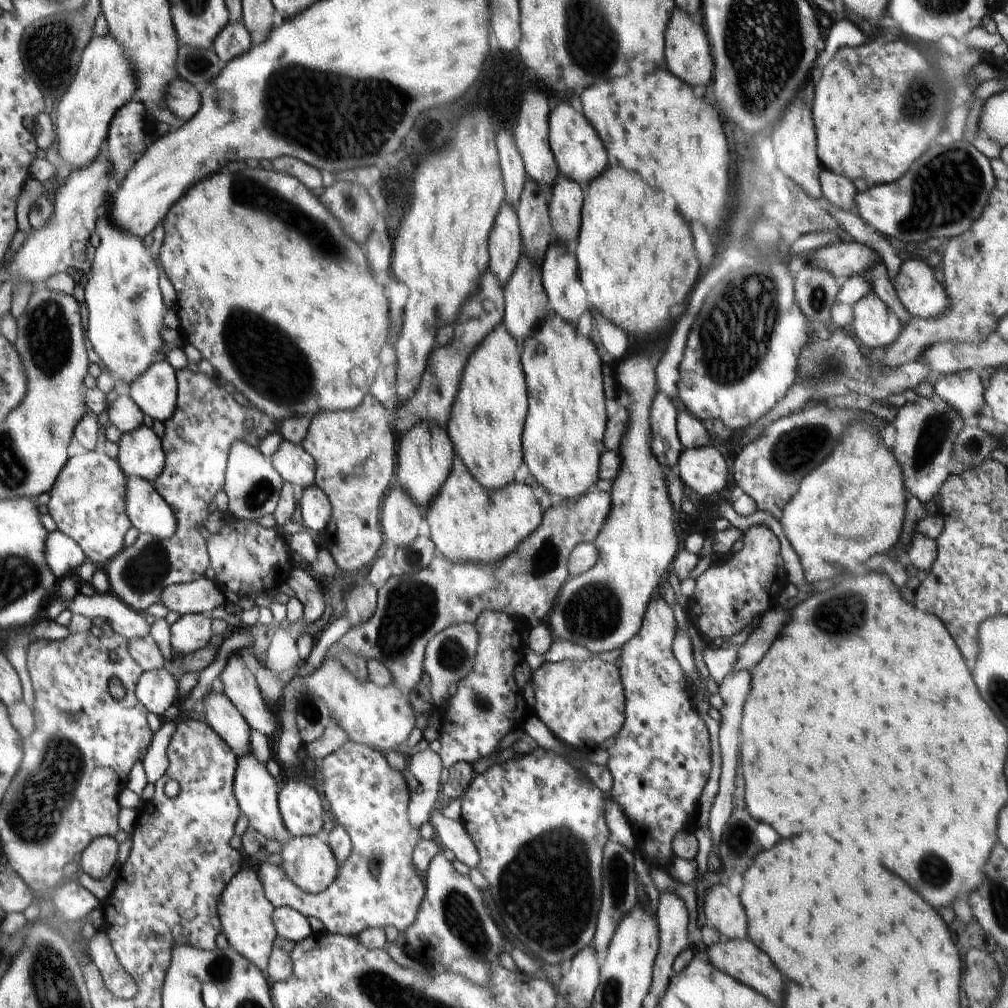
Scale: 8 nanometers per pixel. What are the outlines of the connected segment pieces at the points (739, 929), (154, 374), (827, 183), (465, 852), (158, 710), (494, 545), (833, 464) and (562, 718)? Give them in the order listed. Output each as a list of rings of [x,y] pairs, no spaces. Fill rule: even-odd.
[[[714,885],[704,899],[706,924],[728,939],[748,938],[746,914],[739,896],[727,885]]]
[[[166,360],[152,364],[147,372],[130,385],[130,396],[146,416],[164,422],[178,408],[178,376]]]
[[[823,167],[819,174],[823,198],[844,210],[854,210],[854,197],[858,192],[847,176]]]
[[[438,809],[432,810],[431,816],[429,822],[436,829],[436,834],[439,834],[443,848],[449,848],[458,861],[477,870],[480,855],[468,831],[459,821],[446,818]]]
[[[164,666],[158,670],[143,671],[136,694],[148,712],[161,717],[175,704],[178,686],[172,672]]]
[[[455,456],[455,462],[444,484],[435,494],[435,499],[427,504],[425,509],[426,522],[430,528],[430,538],[436,548],[436,553],[444,555],[451,561],[463,563],[495,563],[507,554],[515,551],[522,539],[526,539],[539,526],[543,517],[543,508],[532,493],[534,487],[530,483],[512,481],[495,491],[487,491],[470,474],[470,471]]]
[[[870,419],[852,423],[837,444],[832,456],[828,456],[800,481],[798,492],[784,505],[779,522],[799,557],[818,555],[832,565],[838,562],[842,566],[852,566],[850,562],[858,560],[860,565],[870,556],[887,553],[898,544],[908,498],[902,467],[896,462],[895,454],[886,448],[880,434],[876,434],[876,425],[871,425]]]
[[[593,656],[585,661],[544,662],[531,676],[535,700],[533,713],[562,743],[593,751],[606,738],[618,734],[625,721],[625,692],[619,668]]]

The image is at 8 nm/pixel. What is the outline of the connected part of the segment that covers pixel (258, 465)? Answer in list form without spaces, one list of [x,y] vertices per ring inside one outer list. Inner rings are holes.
[[[246,441],[231,443],[230,457],[227,459],[226,486],[223,488],[229,498],[226,515],[234,519],[257,521],[262,516],[273,514],[282,485],[282,477],[272,466],[268,456],[264,456],[259,449]]]

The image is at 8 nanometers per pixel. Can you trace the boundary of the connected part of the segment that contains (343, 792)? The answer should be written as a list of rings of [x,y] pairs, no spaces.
[[[348,739],[336,752],[331,755],[324,757],[322,759],[322,774],[324,774],[324,796],[326,800],[330,802],[330,810],[334,814],[336,824],[345,828],[348,836],[351,840],[351,853],[349,857],[345,860],[345,863],[341,866],[340,870],[337,872],[337,877],[335,881],[328,886],[326,890],[319,892],[318,894],[311,895],[304,892],[298,885],[295,885],[287,876],[286,873],[280,868],[279,865],[271,865],[268,863],[260,863],[257,868],[257,875],[261,880],[262,886],[264,887],[264,892],[266,898],[276,907],[292,907],[294,910],[301,912],[307,919],[314,917],[320,920],[320,922],[325,926],[328,933],[341,934],[344,936],[355,937],[359,932],[364,929],[384,929],[386,926],[394,926],[398,929],[398,932],[402,934],[416,918],[420,903],[424,898],[426,889],[424,879],[418,874],[417,870],[413,867],[412,855],[416,845],[420,842],[422,837],[420,836],[419,830],[412,827],[409,823],[407,808],[409,803],[409,786],[406,784],[406,779],[402,776],[399,770],[394,770],[386,760],[386,757],[380,751],[369,747],[368,745],[359,745],[353,743]]]

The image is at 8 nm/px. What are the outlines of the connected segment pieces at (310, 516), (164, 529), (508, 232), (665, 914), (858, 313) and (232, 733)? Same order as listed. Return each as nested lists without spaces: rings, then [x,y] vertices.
[[[312,484],[303,489],[299,502],[302,522],[306,527],[317,534],[324,531],[331,517],[331,502],[327,494]]]
[[[126,476],[125,511],[131,526],[140,533],[165,539],[171,537],[176,528],[171,506],[145,478]]]
[[[502,201],[493,223],[488,238],[490,246],[488,269],[504,286],[523,255],[521,228],[515,206],[508,201]]]
[[[675,891],[661,892],[656,908],[659,924],[659,949],[653,966],[650,994],[660,998],[674,976],[672,963],[691,945],[688,942],[688,908]]]
[[[875,293],[854,303],[851,323],[858,340],[872,349],[894,343],[903,327],[896,313]]]
[[[208,691],[203,698],[205,720],[229,745],[236,756],[250,751],[250,727],[232,701],[223,693]]]

